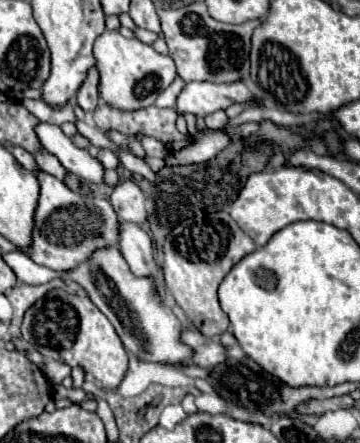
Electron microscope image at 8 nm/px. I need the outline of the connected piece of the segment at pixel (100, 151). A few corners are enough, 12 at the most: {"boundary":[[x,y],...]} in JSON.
{"boundary":[[89,146],[95,156],[105,168],[117,168],[119,158],[105,148]]}

